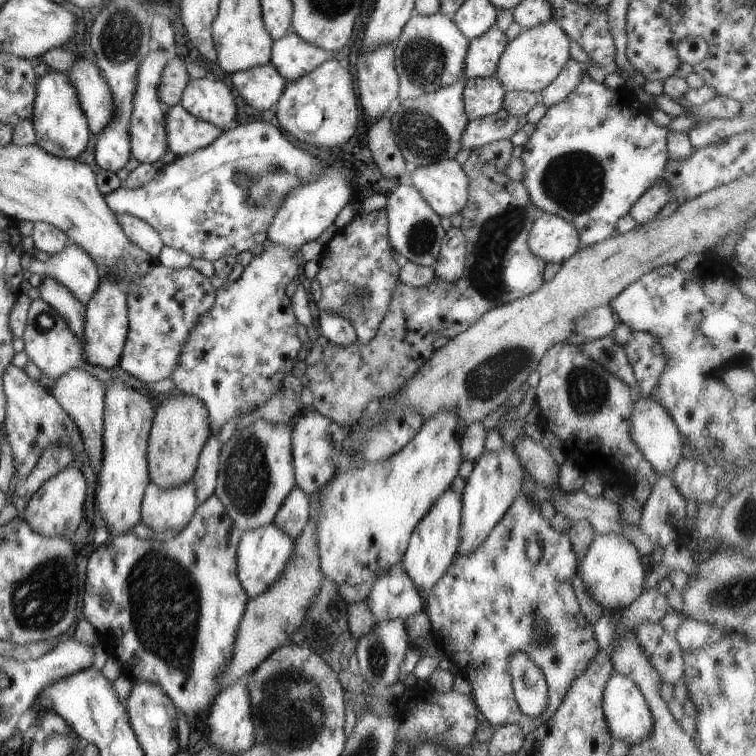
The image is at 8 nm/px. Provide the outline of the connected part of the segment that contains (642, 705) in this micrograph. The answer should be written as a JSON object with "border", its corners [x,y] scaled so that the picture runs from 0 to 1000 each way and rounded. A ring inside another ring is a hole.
{"border":[[[808,890],[796,915],[795,934],[810,978],[836,985],[858,971],[864,958],[858,935],[832,896]]]}

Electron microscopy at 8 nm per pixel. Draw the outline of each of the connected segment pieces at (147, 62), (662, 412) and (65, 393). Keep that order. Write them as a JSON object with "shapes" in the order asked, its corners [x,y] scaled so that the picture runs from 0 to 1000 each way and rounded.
{"shapes":[[[[200,62],[184,83],[180,98],[180,112],[176,123],[176,138],[171,155],[171,206],[184,216],[209,217],[210,206],[216,205],[220,196],[220,172],[217,168],[217,148],[221,139],[213,138],[208,127],[208,112],[214,90],[221,82],[218,65]]],[[[858,524],[840,526],[833,548],[832,571],[835,582],[849,598],[869,630],[888,627],[902,604],[901,595],[903,595],[905,587],[886,548],[869,530]]],[[[110,485],[95,487],[71,503],[71,512],[65,519],[81,536],[81,540],[97,554],[106,574],[106,595],[110,595],[116,603],[118,614],[119,610],[126,611],[126,619],[122,615],[119,616],[127,628],[135,607],[135,545],[140,505],[126,501]]]]}

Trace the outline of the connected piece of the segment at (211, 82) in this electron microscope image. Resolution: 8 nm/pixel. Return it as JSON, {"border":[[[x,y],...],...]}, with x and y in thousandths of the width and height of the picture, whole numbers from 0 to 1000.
{"border":[[[275,101],[250,104],[237,138],[254,155],[298,171],[311,165],[313,146],[308,131],[295,107]]]}

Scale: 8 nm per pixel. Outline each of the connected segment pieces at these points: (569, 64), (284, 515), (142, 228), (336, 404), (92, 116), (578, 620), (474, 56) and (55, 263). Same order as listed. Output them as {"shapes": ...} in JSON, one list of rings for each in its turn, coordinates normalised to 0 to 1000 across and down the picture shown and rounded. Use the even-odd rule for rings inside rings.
{"shapes":[[[[753,75],[738,93],[734,103],[730,103],[729,108],[713,122],[721,143],[725,144],[728,140],[735,139],[737,135],[757,123],[763,110],[770,106],[771,95],[770,85]]],[[[390,643],[372,665],[362,683],[361,692],[386,713],[402,700],[410,683],[410,656]]],[[[155,282],[153,292],[167,313],[187,331],[200,339],[208,340],[208,336],[216,328],[217,323],[209,313],[209,310],[185,288],[173,286],[173,283]]],[[[673,184],[649,187],[623,197],[611,217],[619,247],[615,272],[606,280],[610,284],[608,303],[616,320],[616,337],[612,362],[601,374],[571,370],[565,378],[546,381],[528,374],[517,388],[516,401],[500,435],[484,454],[470,452],[462,458],[442,456],[438,451],[426,460],[427,472],[419,481],[409,483],[397,508],[409,513],[415,526],[411,542],[419,544],[452,566],[470,563],[483,540],[533,511],[545,495],[558,484],[574,464],[570,452],[581,444],[591,448],[618,437],[647,409],[663,405],[677,397],[693,393],[716,377],[718,353],[722,347],[702,336],[697,328],[697,313],[705,292],[720,280],[713,278],[700,262],[694,245],[688,238],[671,234],[668,222],[679,210]]],[[[120,74],[107,79],[102,77],[86,98],[101,119],[116,171],[127,179],[152,151],[152,139],[140,106],[131,98]]],[[[690,649],[681,655],[642,714],[623,733],[604,735],[583,765],[560,786],[560,807],[565,811],[575,852],[601,880],[601,893],[608,893],[619,902],[623,909],[620,918],[649,962],[676,956],[687,960],[696,972],[716,956],[720,958],[739,934],[753,906],[772,890],[791,861],[783,828],[766,807],[755,776],[765,741],[751,705],[734,702],[725,694],[713,679],[713,668],[698,663],[696,652]],[[684,861],[693,862],[716,885],[724,902],[725,927],[712,948],[693,946],[680,925],[669,876],[672,868]]],[[[649,33],[639,45],[619,56],[612,86],[612,103],[652,101],[660,74],[672,53],[667,41]]],[[[89,319],[77,335],[65,339],[61,347],[42,343],[37,353],[40,362],[70,366],[111,405],[130,380],[134,366],[122,341],[94,319]]]]}

